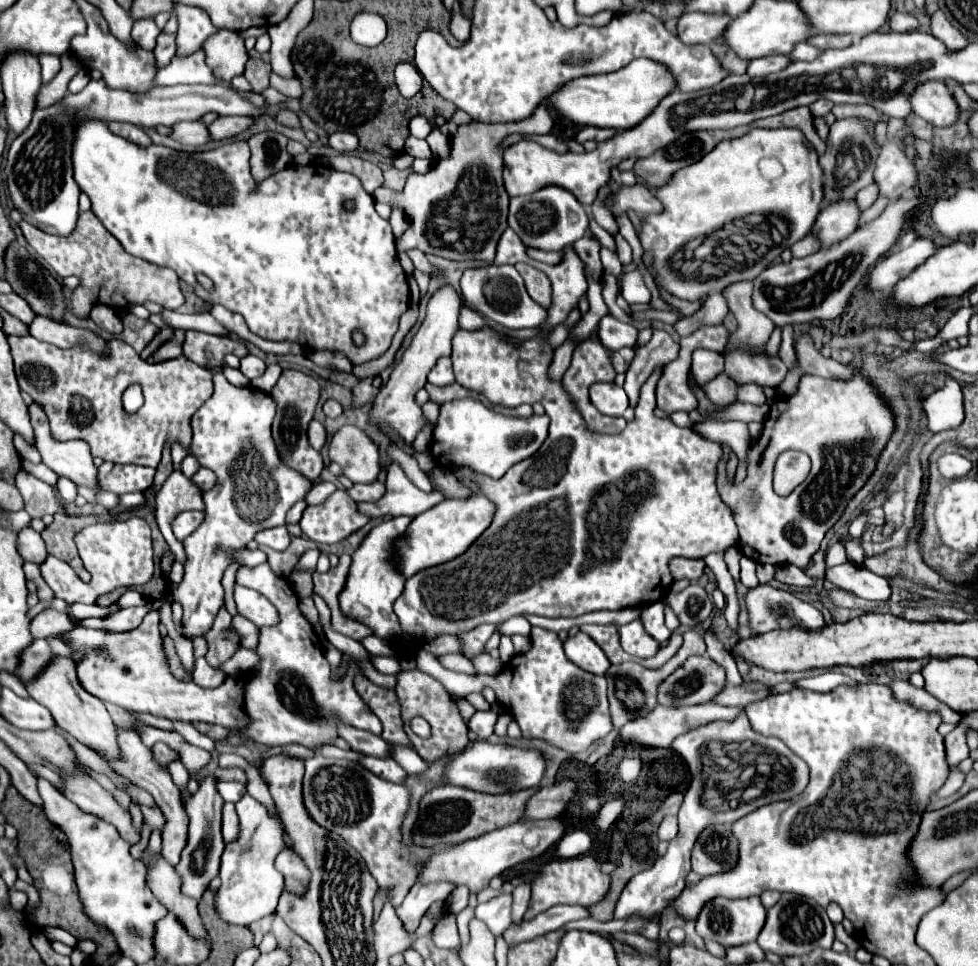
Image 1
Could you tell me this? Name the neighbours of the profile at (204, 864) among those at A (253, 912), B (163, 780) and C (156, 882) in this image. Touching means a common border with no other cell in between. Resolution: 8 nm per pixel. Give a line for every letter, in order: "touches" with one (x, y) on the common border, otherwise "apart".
A: touches (221, 858)
B: touches (187, 832)
C: touches (181, 885)

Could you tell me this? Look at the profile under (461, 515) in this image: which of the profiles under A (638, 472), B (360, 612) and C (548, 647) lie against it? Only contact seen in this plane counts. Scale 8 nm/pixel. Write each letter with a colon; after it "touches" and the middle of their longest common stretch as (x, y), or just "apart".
A: touches (470, 544)
B: touches (397, 562)
C: apart

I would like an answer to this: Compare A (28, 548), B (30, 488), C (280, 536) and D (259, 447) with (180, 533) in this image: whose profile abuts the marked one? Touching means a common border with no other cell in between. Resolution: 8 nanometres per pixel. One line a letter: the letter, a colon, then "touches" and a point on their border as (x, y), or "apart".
A: apart
B: apart
C: apart
D: touches (195, 529)

